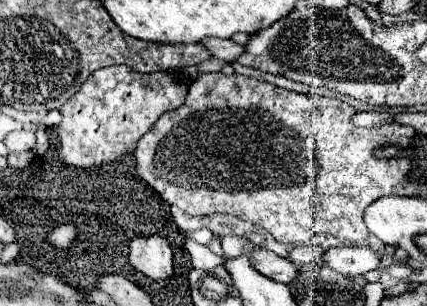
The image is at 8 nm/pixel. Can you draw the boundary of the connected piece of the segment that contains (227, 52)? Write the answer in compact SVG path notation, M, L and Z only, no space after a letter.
M210 37L200 39L198 43L204 45L210 53L214 53L216 59L222 59L222 61L228 61L228 63L232 63L232 59L236 59L236 57L244 51L242 45L236 45L236 43L230 41L230 39L212 39L212 37Z

